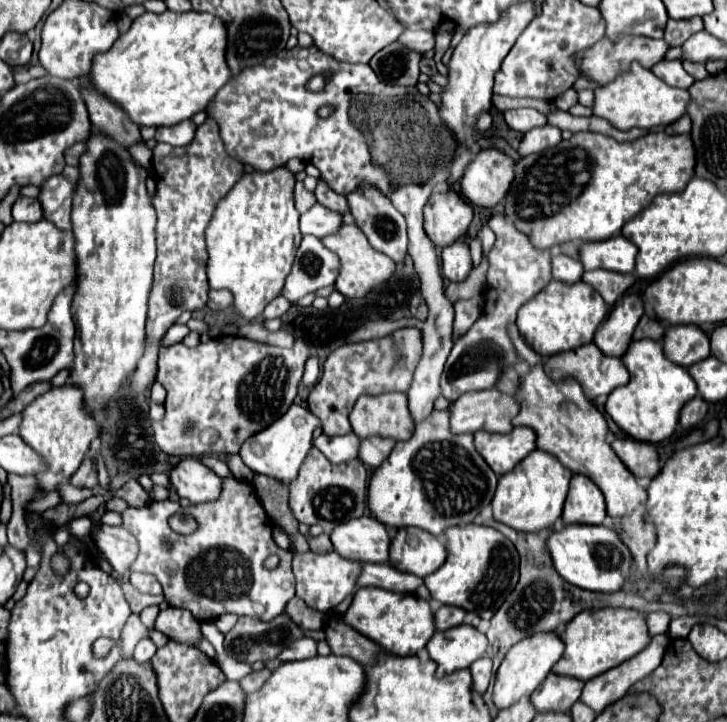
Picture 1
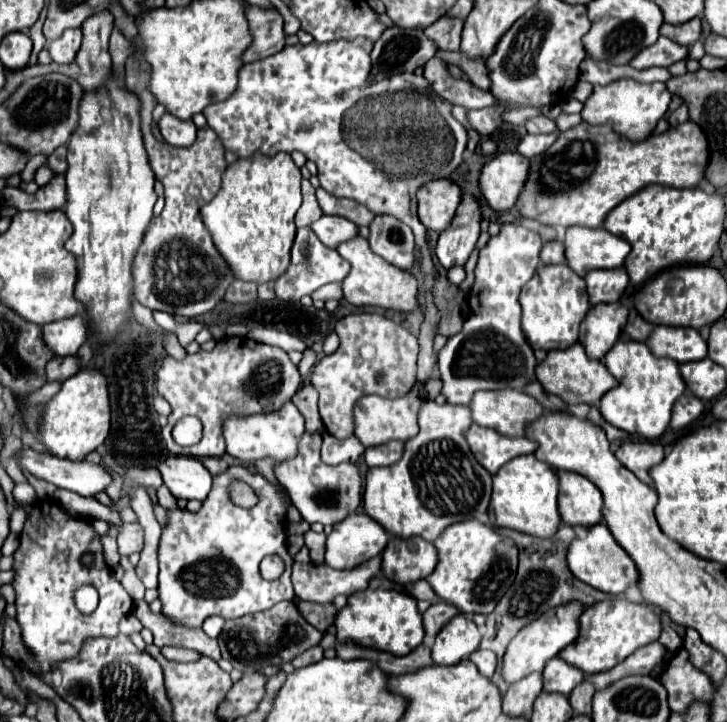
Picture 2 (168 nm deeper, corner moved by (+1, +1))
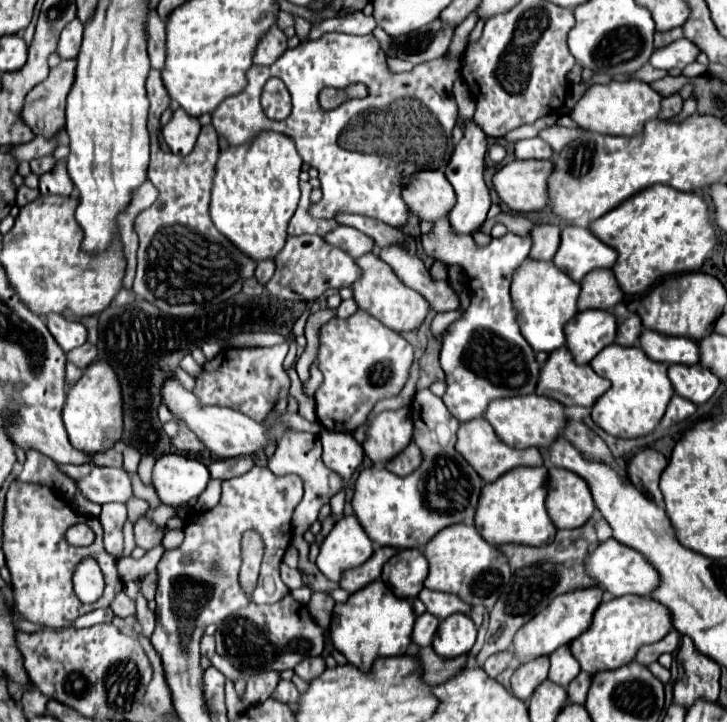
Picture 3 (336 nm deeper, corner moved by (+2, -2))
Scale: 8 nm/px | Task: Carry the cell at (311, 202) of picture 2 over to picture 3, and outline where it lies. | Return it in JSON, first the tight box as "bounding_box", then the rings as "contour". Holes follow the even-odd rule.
{"bounding_box":[288,181,338,235],"contour":[[[300,181],[299,183],[301,196],[298,203],[298,209],[294,213],[294,217],[290,219],[288,225],[288,235],[304,235],[304,233],[316,233],[316,235],[324,235],[328,231],[332,231],[338,223],[334,219],[314,219],[310,215],[310,183]]]}

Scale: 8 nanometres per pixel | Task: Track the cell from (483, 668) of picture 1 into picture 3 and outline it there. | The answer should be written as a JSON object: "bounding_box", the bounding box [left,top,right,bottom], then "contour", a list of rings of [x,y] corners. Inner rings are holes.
{"bounding_box":[484,651,512,677],"contour":[[[504,651],[504,653],[496,653],[492,655],[486,663],[484,663],[484,671],[490,675],[490,677],[498,677],[510,663],[512,663],[512,653],[510,651]]]}

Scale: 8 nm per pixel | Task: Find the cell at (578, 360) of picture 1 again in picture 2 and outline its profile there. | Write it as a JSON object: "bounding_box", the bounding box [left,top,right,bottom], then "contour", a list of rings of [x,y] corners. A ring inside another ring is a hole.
{"bounding_box":[537,342,617,404],"contour":[[[577,342],[575,346],[569,346],[567,350],[549,350],[547,358],[537,366],[537,380],[541,386],[571,404],[595,404],[605,392],[617,386],[617,380],[613,374],[603,366],[601,360],[591,360],[585,354],[585,348]]]}

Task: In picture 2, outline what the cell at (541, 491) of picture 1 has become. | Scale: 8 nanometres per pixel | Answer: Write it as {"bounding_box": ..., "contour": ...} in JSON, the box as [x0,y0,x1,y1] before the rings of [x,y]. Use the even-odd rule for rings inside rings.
{"bounding_box":[489,454,561,538],"contour":[[[533,454],[519,456],[507,462],[493,476],[493,494],[489,502],[489,524],[495,528],[511,528],[523,534],[551,538],[561,524],[561,516],[557,510],[557,492],[559,478],[555,468],[537,460]]]}

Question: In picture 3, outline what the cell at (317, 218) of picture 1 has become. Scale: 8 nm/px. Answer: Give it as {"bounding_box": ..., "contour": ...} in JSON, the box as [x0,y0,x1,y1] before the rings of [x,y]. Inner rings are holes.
{"bounding_box":[324,225,374,259],"contour":[[[338,225],[330,233],[326,233],[324,241],[328,245],[342,249],[344,253],[348,253],[354,259],[366,255],[374,247],[374,241],[370,241],[370,237],[366,237],[364,233],[358,233],[358,229],[354,229],[354,227],[344,227],[344,225]]]}

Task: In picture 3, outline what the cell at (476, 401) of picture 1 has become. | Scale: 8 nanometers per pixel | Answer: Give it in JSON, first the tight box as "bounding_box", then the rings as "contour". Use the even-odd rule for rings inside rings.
{"bounding_box":[484,395,566,449],"contour":[[[518,395],[518,397],[504,397],[490,401],[484,419],[492,425],[494,433],[510,447],[514,449],[526,449],[526,447],[546,447],[554,437],[558,437],[564,429],[566,417],[564,407],[558,401],[550,401],[548,397],[540,395]]]}

